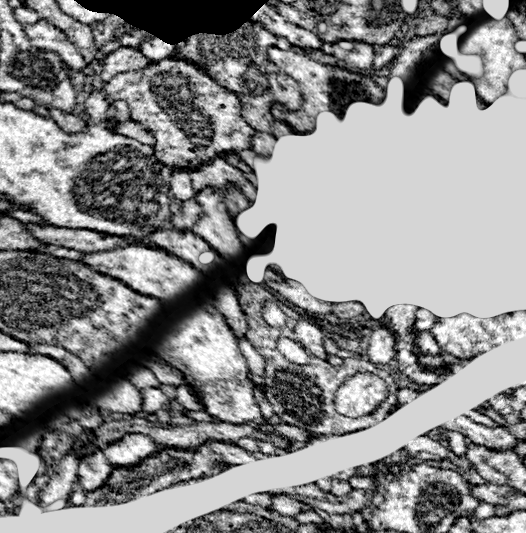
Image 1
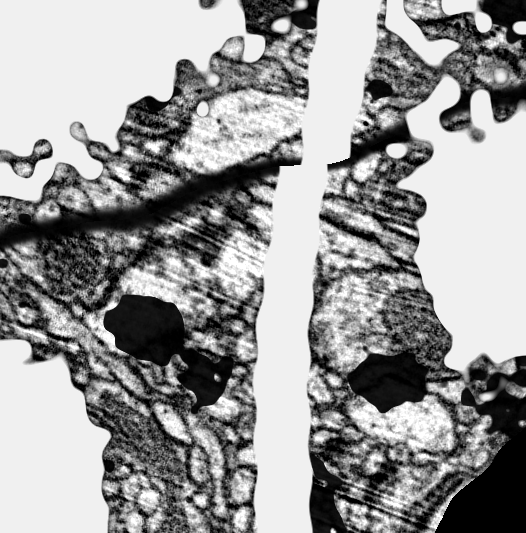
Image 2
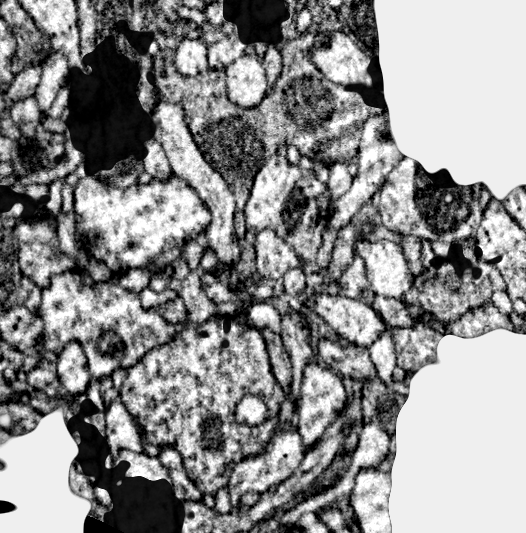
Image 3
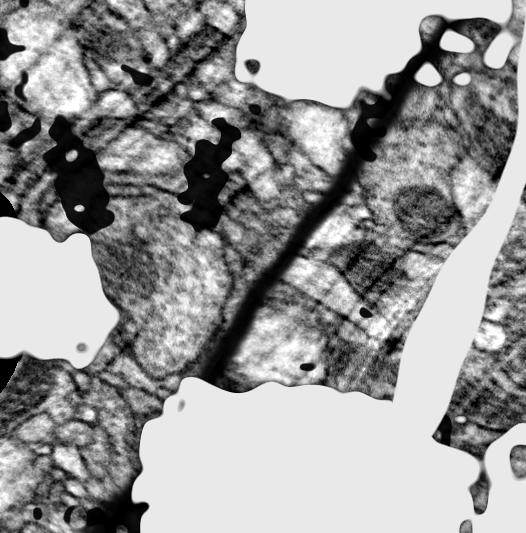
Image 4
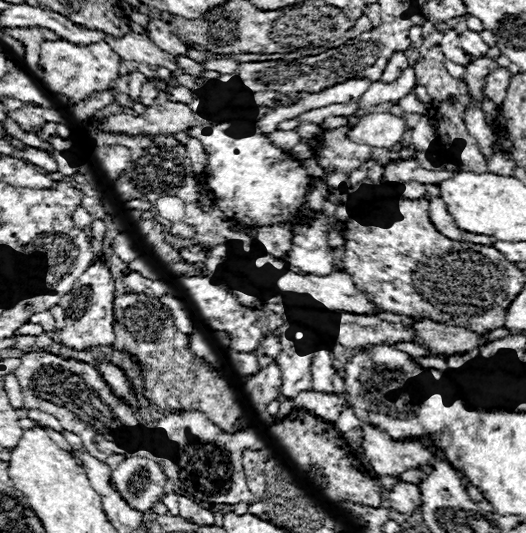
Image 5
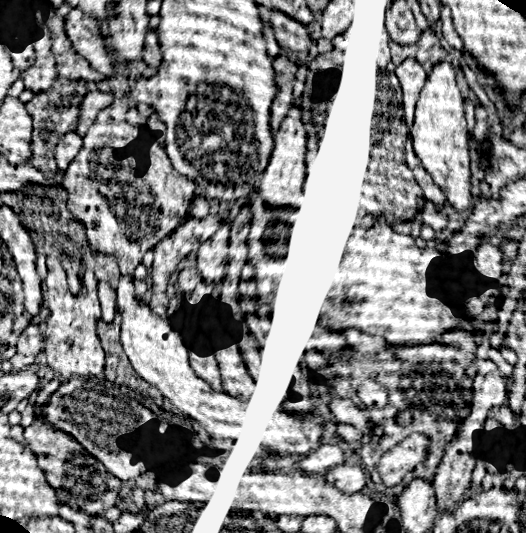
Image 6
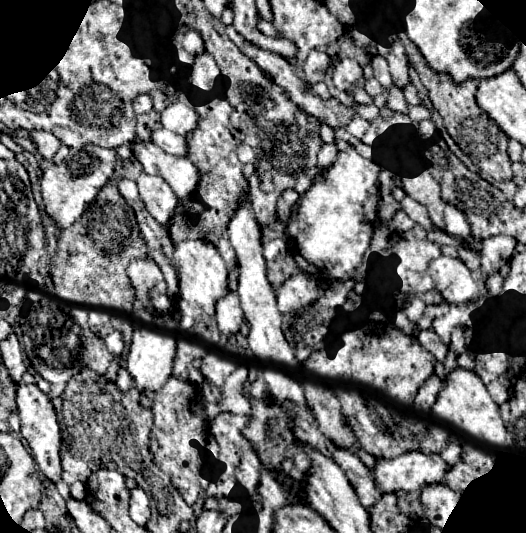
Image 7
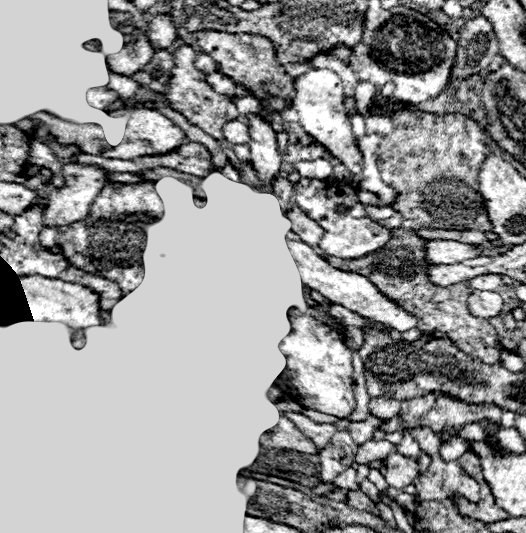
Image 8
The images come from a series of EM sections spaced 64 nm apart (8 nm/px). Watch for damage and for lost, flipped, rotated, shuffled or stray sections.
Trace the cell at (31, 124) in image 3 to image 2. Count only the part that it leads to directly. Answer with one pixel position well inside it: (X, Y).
(26, 315)

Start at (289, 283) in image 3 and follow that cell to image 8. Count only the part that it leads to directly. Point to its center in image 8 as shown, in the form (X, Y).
(284, 188)

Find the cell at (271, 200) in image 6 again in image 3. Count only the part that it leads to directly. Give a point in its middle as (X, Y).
(186, 162)

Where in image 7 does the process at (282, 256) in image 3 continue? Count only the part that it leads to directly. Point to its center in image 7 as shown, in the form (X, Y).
(230, 315)

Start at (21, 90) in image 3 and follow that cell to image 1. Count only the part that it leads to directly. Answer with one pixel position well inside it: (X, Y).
(427, 503)

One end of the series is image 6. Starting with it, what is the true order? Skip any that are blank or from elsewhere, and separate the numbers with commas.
6, 1, 2, 5, 7, 8, 4, 3

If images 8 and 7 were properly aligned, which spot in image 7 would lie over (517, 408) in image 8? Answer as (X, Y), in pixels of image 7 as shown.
(212, 18)

